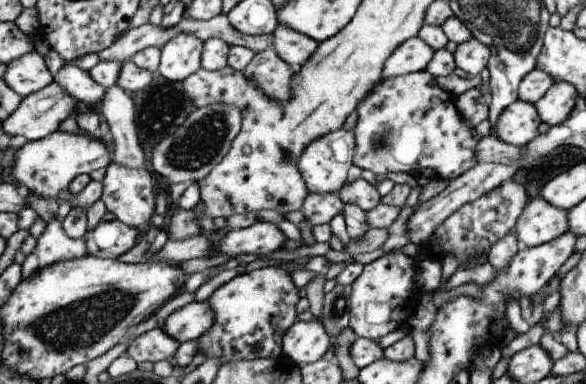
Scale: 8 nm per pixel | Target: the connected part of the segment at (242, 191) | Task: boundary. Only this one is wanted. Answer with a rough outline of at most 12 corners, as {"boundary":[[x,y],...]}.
{"boundary":[[227,64],[180,83],[242,116],[197,182],[212,219],[300,210],[308,190],[274,135],[281,104]]}

